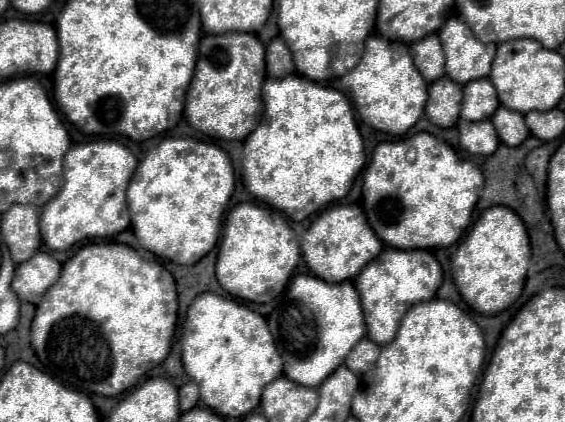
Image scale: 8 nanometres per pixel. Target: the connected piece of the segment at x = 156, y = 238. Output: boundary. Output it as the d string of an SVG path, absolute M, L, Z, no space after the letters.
M189 137L164 138L156 147L143 153L142 160L130 180L126 200L132 218L132 230L138 242L176 264L196 264L217 245L226 206L235 190L236 178L229 155L214 144Z

